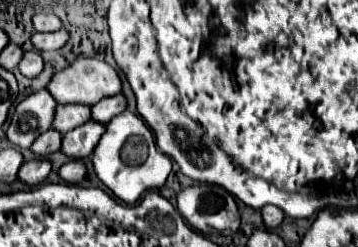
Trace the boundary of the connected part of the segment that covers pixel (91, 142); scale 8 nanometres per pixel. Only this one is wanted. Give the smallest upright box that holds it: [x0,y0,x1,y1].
[62,122,104,160]

